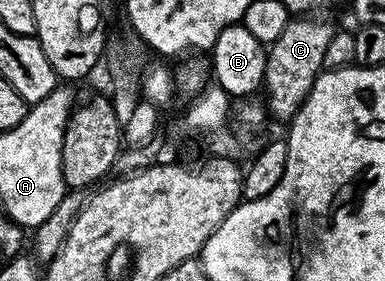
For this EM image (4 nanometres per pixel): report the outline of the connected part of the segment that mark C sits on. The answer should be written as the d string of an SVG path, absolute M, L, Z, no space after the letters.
M313 18L290 19L287 30L283 30L283 34L279 34L279 38L268 45L263 92L269 95L267 112L272 119L274 116L282 122L292 120L293 115L303 106L311 86L325 68L323 54L327 54L327 42L331 42L335 28L321 20L309 19Z

